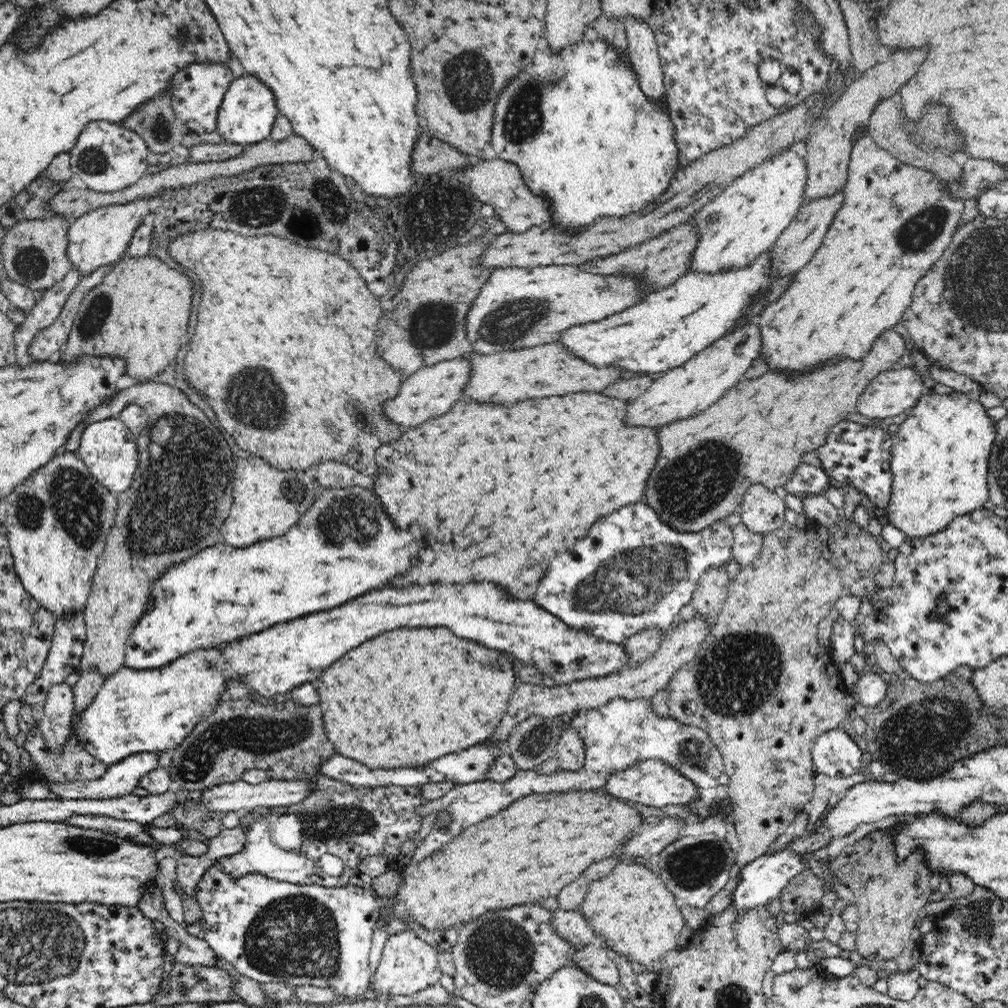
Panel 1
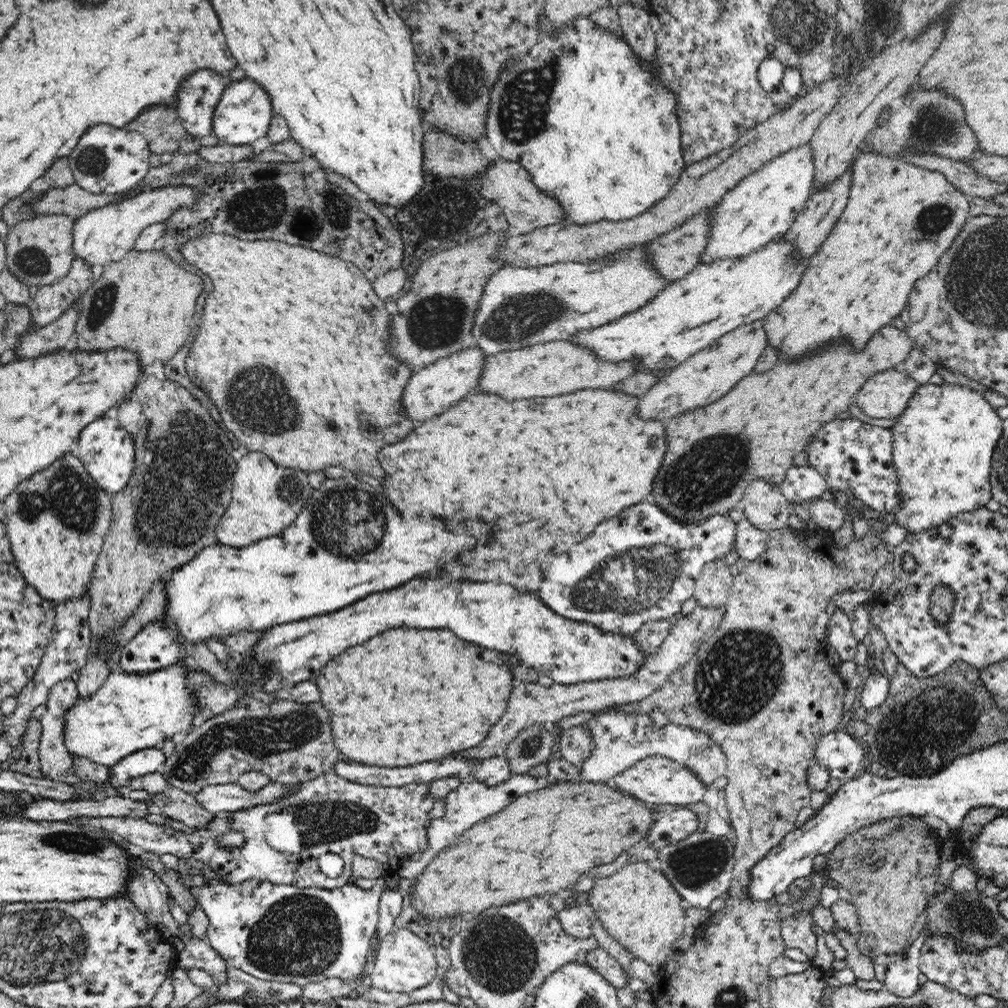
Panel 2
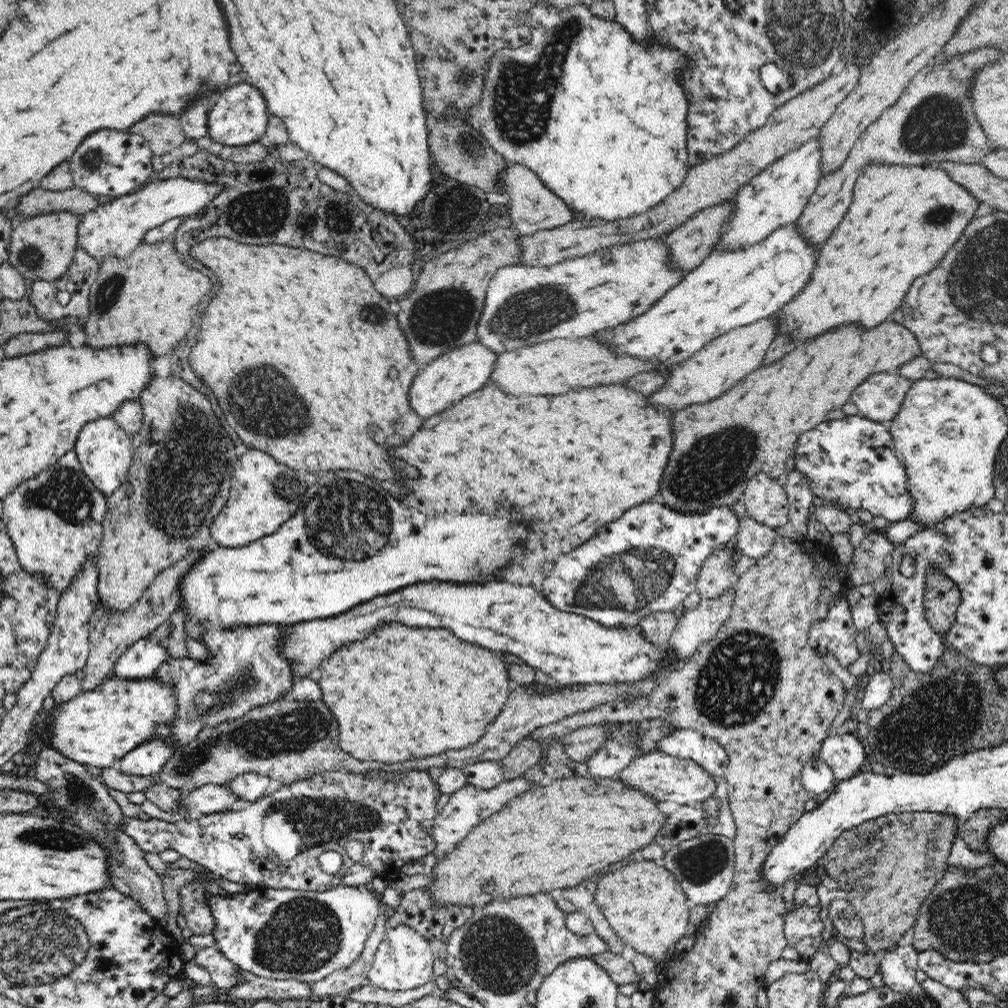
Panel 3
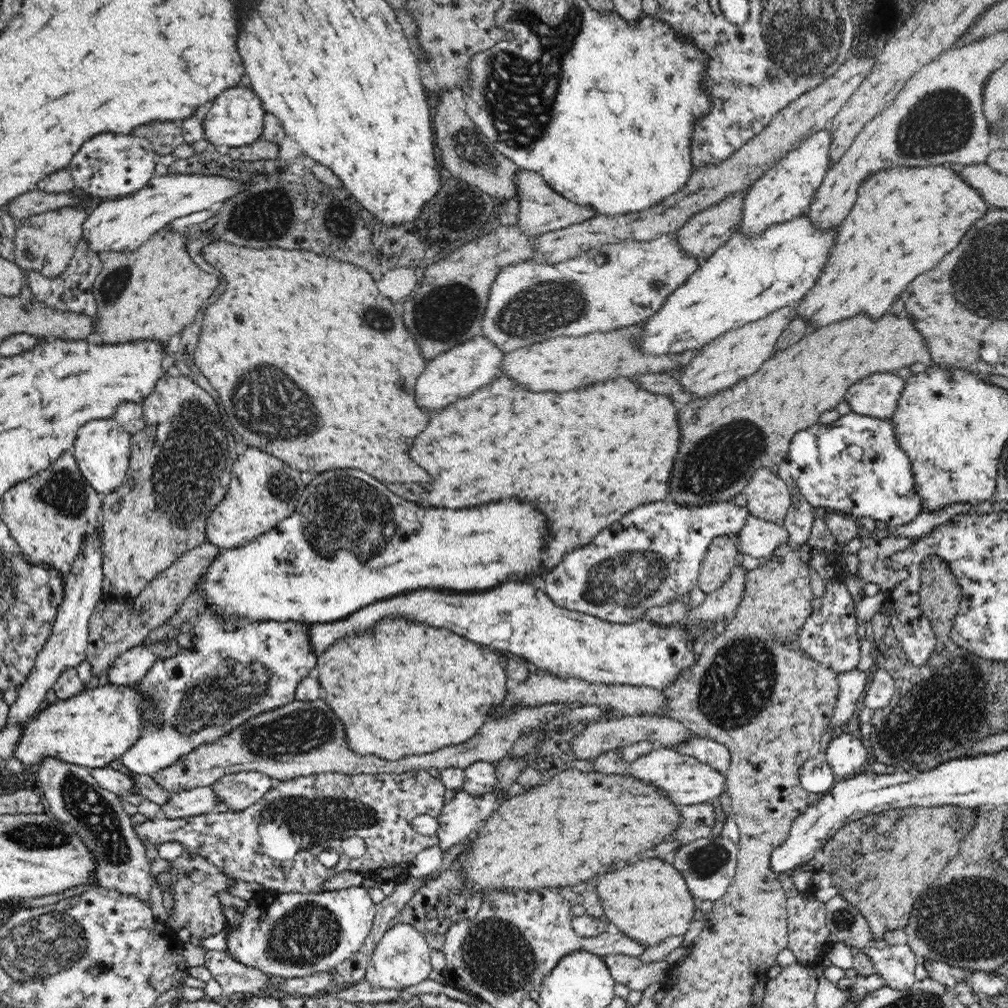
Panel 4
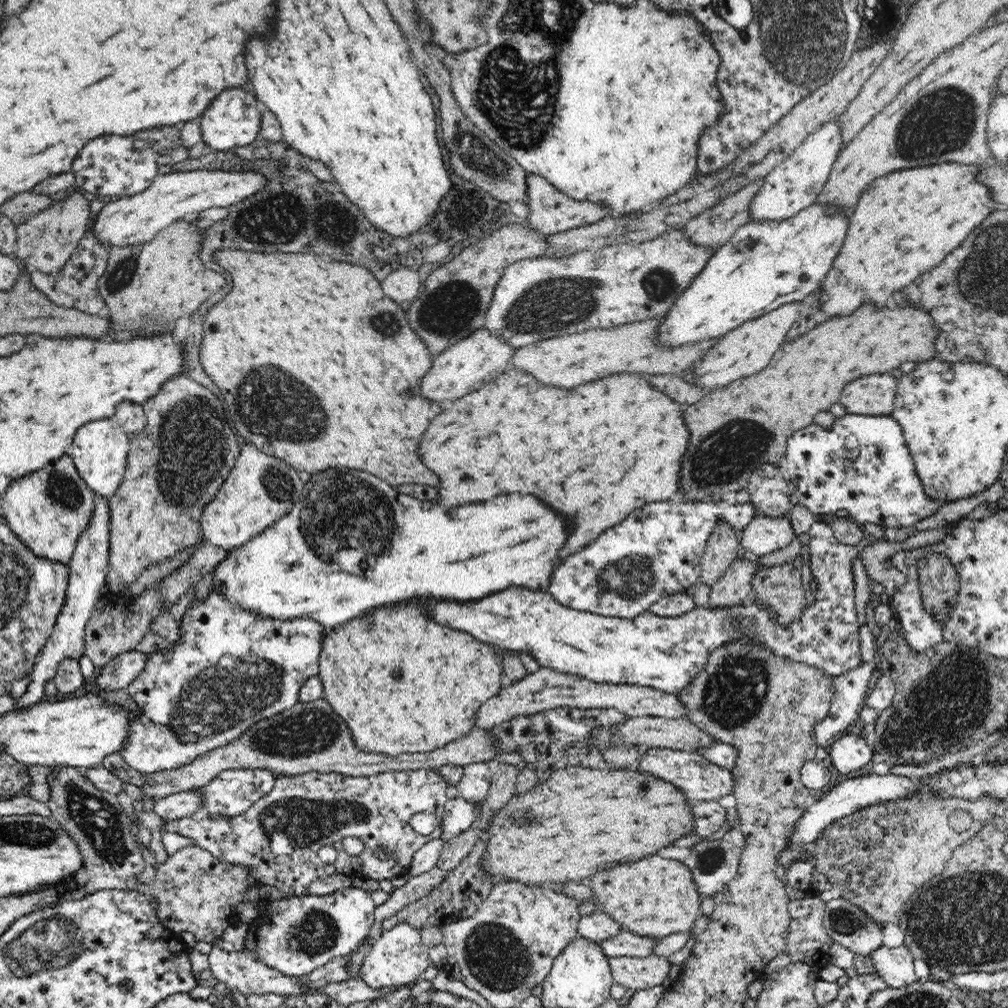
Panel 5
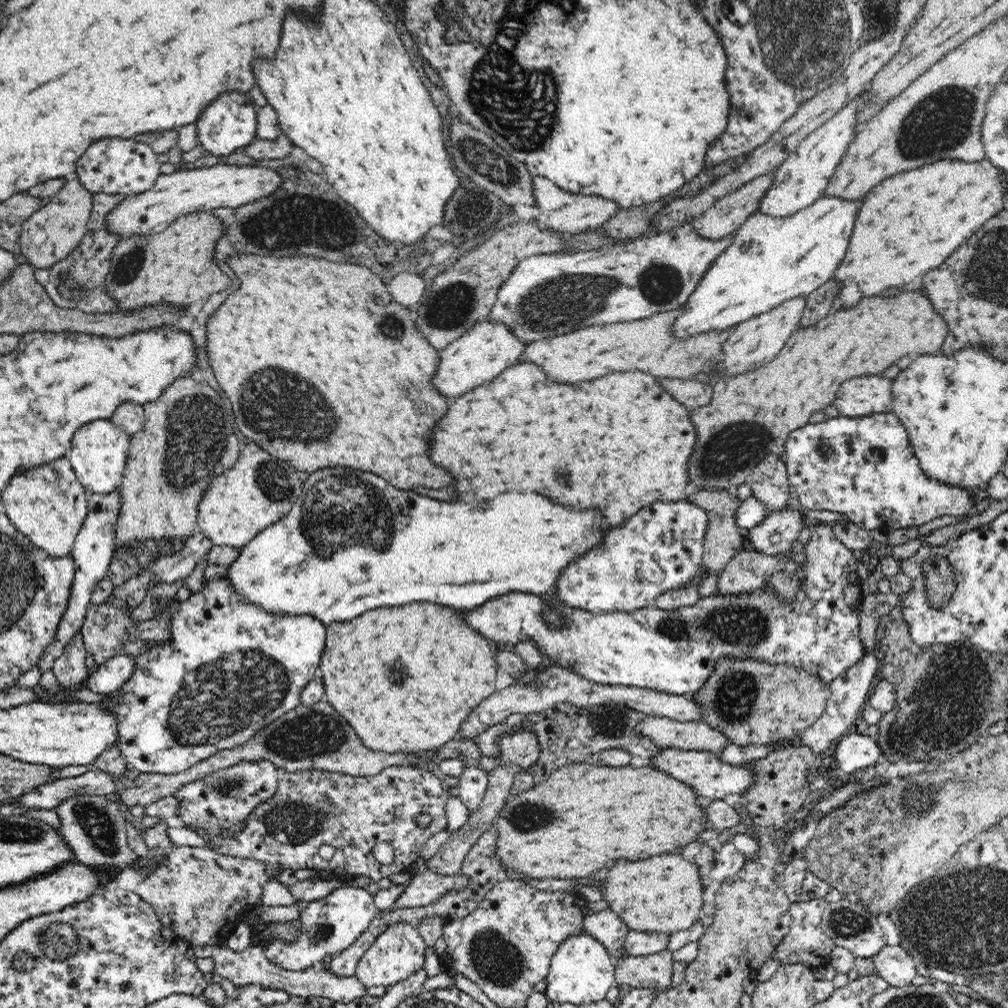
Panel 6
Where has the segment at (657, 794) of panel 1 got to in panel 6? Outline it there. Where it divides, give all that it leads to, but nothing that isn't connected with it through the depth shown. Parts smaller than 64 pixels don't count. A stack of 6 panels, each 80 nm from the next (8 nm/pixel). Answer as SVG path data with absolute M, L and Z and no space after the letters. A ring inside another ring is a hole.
M662 749L660 752L656 752L654 756L650 756L648 765L686 783L696 793L696 798L700 798L703 802L722 799L728 794L740 795L742 792L746 792L746 788L754 780L750 769L744 769L739 765L726 764L720 761L712 751Z

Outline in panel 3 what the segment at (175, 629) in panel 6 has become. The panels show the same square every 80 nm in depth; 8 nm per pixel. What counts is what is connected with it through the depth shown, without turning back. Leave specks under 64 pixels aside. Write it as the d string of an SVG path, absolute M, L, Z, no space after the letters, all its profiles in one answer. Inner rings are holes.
M244 625L230 630L210 626L202 633L210 657L205 661L194 661L190 656L170 658L154 674L163 682L175 686L178 720L175 720L171 733L177 738L177 747L196 738L206 726L241 718L254 706L280 699L282 692L290 692L295 681L280 651L280 642L284 638L283 625ZM152 739L123 756L117 767L124 775L157 775L172 754L174 749L166 746L162 740Z

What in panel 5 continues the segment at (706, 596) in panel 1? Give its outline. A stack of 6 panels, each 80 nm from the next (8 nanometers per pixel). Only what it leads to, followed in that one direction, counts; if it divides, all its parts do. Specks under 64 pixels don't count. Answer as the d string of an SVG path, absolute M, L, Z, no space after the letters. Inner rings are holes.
M720 521L708 537L704 554L701 556L699 582L711 587L726 574L731 562L742 554L739 532Z

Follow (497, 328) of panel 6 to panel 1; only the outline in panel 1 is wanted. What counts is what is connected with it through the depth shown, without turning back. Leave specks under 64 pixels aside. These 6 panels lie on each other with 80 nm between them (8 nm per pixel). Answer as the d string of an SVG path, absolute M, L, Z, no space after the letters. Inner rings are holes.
M466 356L418 369L414 374L404 377L394 398L382 402L384 408L382 413L386 414L385 420L400 426L418 426L428 418L442 416L446 414L446 410L450 410L452 404L461 400L460 394L468 380L470 380L470 363Z

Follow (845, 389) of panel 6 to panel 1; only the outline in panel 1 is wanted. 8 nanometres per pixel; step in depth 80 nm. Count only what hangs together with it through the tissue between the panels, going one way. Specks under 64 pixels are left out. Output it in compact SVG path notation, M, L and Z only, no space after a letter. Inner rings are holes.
M893 367L875 376L859 396L857 412L872 419L909 412L924 396L923 374L913 367Z

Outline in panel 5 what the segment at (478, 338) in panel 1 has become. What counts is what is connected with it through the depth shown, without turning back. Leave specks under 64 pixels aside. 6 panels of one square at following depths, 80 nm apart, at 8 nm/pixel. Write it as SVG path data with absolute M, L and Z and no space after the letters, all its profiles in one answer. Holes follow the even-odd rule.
M674 230L662 233L659 237L642 243L619 243L592 250L578 251L562 259L542 256L524 259L510 264L504 269L498 284L494 288L494 296L486 311L483 328L504 339L504 343L517 348L528 346L538 340L576 334L588 328L610 328L636 320L652 317L660 318L674 304L674 298L682 294L682 290L690 284L698 272L706 266L714 249L692 245L685 232Z

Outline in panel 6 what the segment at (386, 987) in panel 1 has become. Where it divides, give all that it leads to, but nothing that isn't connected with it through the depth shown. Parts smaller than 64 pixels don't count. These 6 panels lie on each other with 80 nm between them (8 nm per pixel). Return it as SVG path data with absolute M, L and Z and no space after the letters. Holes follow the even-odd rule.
M398 922L382 932L375 942L366 950L355 970L355 978L366 986L372 987L392 986L408 980L411 974L422 970L425 966L426 944L416 927Z

